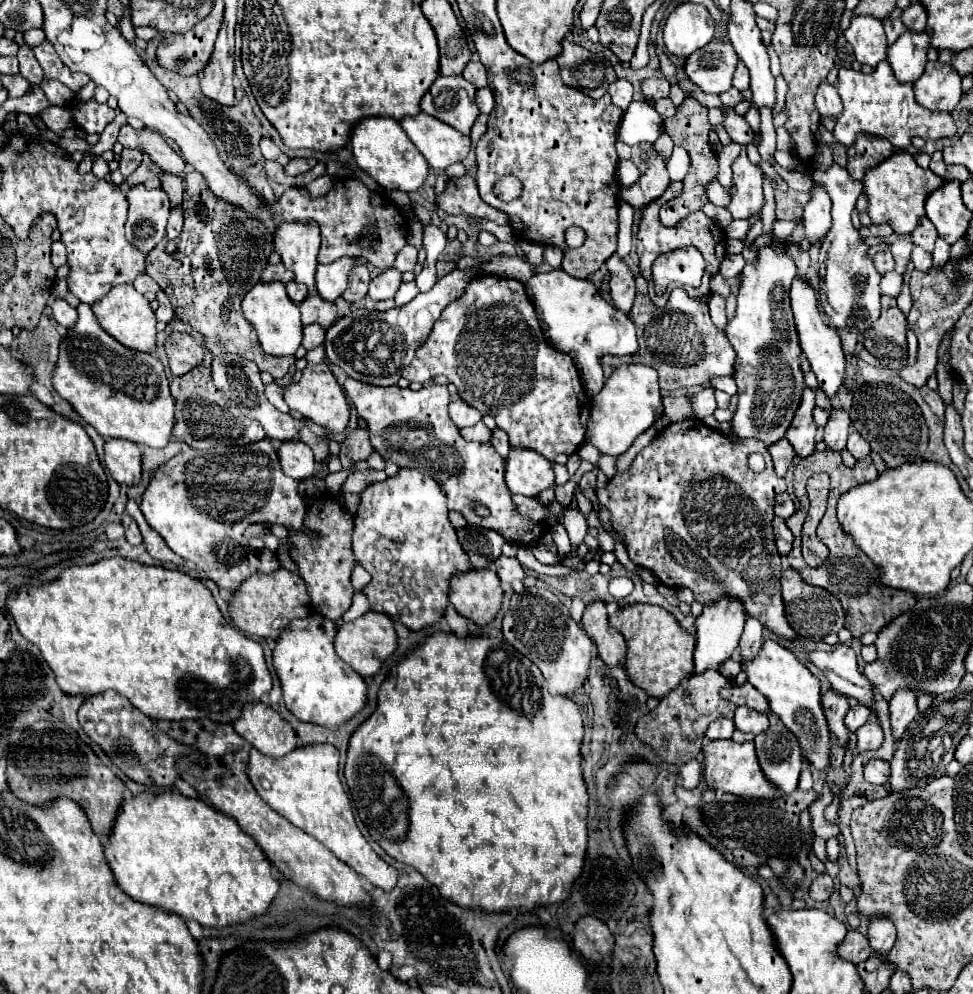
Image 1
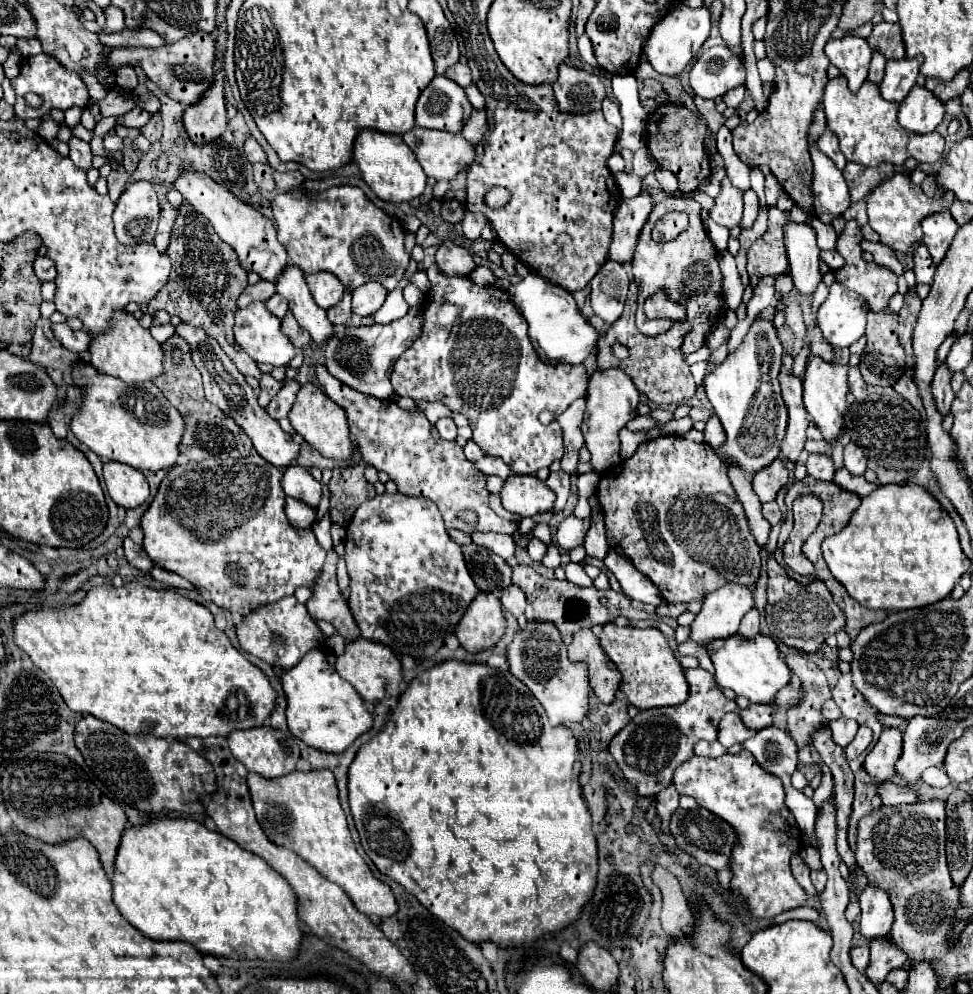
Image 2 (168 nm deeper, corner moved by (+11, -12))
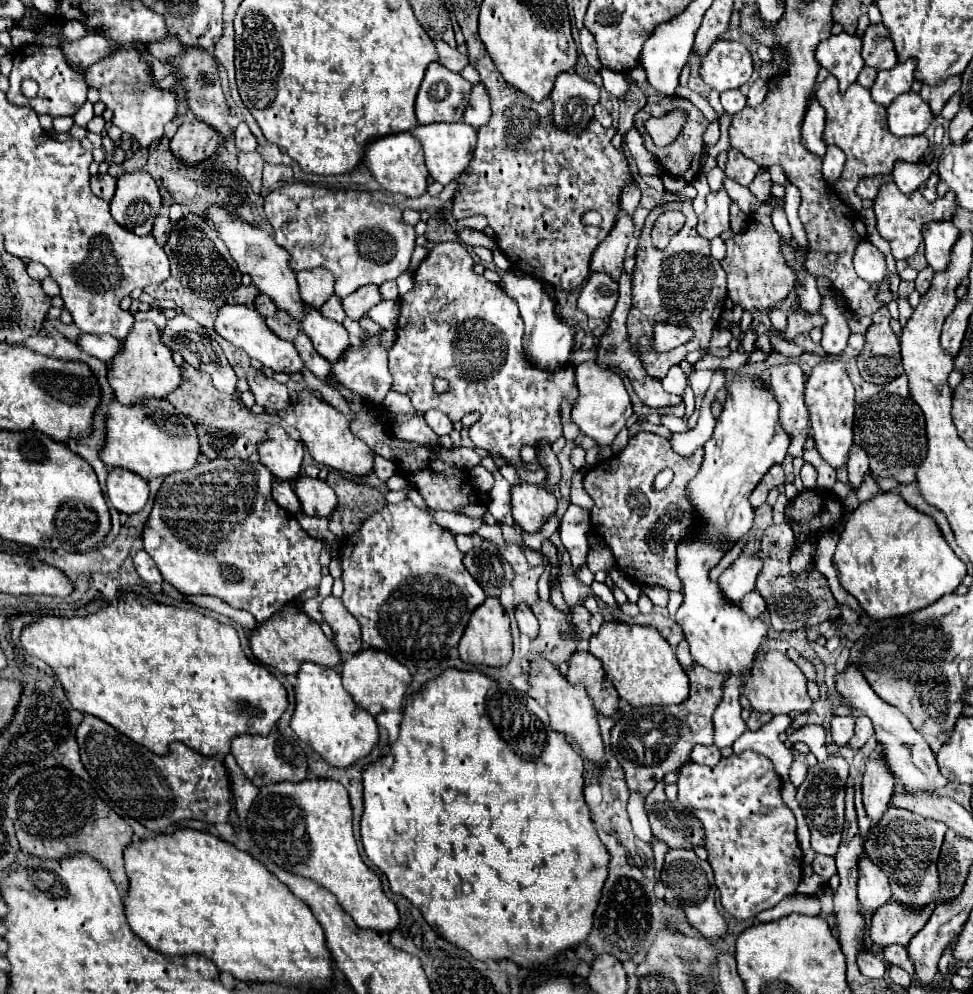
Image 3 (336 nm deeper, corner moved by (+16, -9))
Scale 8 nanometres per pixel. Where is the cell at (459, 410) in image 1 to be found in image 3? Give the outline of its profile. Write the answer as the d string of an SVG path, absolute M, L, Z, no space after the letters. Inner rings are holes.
M428 410L428 412L424 412L424 420L426 420L426 424L428 424L438 436L452 432L452 420L450 420L444 412L440 412L440 410Z

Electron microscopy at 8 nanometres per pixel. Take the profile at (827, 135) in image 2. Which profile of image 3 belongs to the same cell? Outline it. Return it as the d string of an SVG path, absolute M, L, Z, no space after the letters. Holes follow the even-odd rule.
M828 146L826 156L824 156L824 164L822 164L822 174L826 178L828 184L836 184L840 174L844 168L844 152L836 146Z

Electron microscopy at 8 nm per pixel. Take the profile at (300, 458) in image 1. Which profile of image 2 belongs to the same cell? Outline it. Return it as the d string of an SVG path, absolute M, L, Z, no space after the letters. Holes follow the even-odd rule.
M289 465L289 469L283 469L281 489L285 491L285 495L295 497L313 507L317 507L321 497L321 483L315 481L301 465Z

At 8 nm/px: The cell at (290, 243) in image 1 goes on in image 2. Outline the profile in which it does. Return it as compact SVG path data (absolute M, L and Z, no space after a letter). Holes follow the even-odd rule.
M287 265L277 279L277 293L289 301L289 309L301 327L305 327L317 345L325 345L325 341L333 335L331 323L321 307L313 301L309 287L305 283L305 275L297 265Z

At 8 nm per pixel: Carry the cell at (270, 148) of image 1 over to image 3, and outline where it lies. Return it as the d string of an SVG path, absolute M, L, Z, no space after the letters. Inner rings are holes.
M240 122L240 124L236 126L234 138L236 138L236 148L242 150L242 152L252 152L252 150L256 150L256 146L258 146L258 144L256 144L256 138L254 138L254 134L250 132L250 128L248 128L246 122Z

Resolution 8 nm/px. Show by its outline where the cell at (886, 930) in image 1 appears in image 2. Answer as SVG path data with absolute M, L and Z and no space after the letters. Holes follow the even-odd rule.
M867 885L867 889L859 897L859 903L861 903L859 935L867 939L887 937L893 925L893 909L887 893L875 889L873 885Z

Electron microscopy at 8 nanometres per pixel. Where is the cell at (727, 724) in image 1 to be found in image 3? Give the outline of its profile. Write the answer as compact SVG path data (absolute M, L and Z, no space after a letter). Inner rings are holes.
M696 746L692 750L692 762L704 766L716 766L720 762L720 750L716 746Z

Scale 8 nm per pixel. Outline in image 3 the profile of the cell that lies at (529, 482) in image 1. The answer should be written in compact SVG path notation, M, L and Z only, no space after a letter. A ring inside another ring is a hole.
M518 484L512 488L512 516L524 532L540 532L544 522L556 512L556 496L534 484Z

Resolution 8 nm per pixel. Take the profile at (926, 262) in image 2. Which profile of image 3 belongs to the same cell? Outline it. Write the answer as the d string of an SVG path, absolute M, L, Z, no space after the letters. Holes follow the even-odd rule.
M930 266L918 272L918 278L916 278L916 292L918 292L920 296L924 296L924 294L928 292L930 282L932 282L932 276L934 276L934 272L930 270Z

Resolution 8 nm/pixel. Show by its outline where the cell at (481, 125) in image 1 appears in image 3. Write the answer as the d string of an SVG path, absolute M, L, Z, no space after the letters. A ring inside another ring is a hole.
M476 82L472 86L470 102L466 106L466 112L464 112L462 122L470 124L474 128L480 128L488 120L490 120L490 98L488 98L488 90L486 90L486 86L482 82Z

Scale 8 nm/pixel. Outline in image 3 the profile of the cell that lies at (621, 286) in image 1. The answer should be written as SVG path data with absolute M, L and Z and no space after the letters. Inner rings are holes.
M590 274L578 296L578 310L590 318L606 318L618 300L618 282L606 274Z

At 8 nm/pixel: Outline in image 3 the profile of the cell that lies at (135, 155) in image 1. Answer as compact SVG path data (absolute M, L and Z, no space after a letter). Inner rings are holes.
M98 174L98 176L92 176L90 186L98 198L108 202L108 200L112 200L114 190L116 190L116 178L112 178L110 174Z

